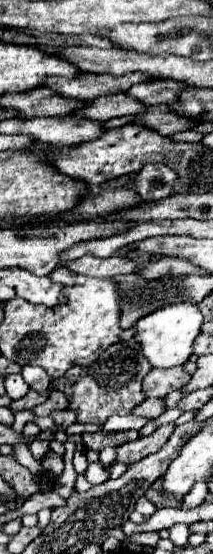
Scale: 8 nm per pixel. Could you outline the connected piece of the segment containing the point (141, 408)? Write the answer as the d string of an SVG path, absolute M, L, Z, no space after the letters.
M144 399L136 409L132 409L132 415L140 415L146 419L156 419L160 413L164 413L164 399Z

